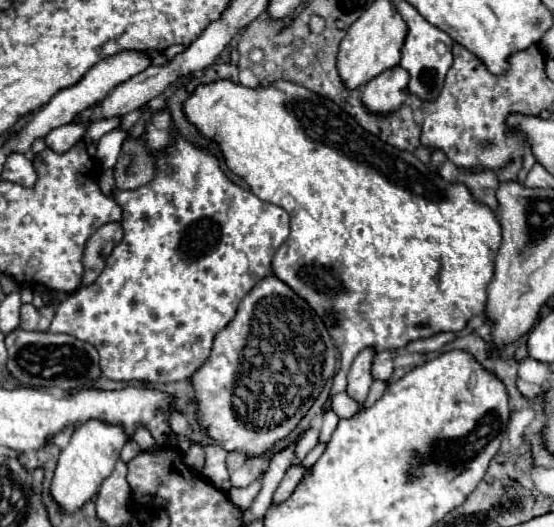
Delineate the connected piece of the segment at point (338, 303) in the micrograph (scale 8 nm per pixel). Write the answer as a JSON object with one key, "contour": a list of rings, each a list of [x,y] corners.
{"contour":[[[214,80],[210,84],[196,86],[196,90],[186,98],[182,110],[184,110],[186,120],[190,124],[194,124],[204,138],[218,144],[218,148],[222,150],[222,156],[226,160],[226,166],[236,176],[244,178],[244,182],[250,186],[250,190],[260,200],[272,202],[290,214],[290,236],[284,242],[284,246],[280,246],[276,250],[276,254],[272,258],[272,274],[276,278],[280,278],[284,284],[288,284],[300,298],[304,298],[310,304],[310,308],[324,320],[330,336],[334,338],[336,346],[340,348],[340,354],[342,354],[340,372],[332,380],[330,398],[340,392],[346,392],[350,364],[362,348],[376,346],[382,352],[382,350],[402,348],[404,344],[408,344],[412,340],[432,336],[436,332],[460,332],[472,316],[476,316],[484,310],[484,304],[486,304],[484,292],[494,276],[494,258],[496,258],[496,250],[500,248],[500,240],[502,240],[500,232],[502,230],[494,216],[494,210],[490,210],[484,204],[478,204],[472,198],[472,194],[468,192],[468,188],[464,188],[464,184],[446,182],[444,178],[434,174],[426,164],[420,164],[420,160],[414,154],[386,146],[386,144],[378,142],[376,136],[372,140],[372,134],[366,132],[350,114],[340,110],[338,104],[334,104],[332,100],[322,98],[322,96],[318,100],[318,94],[310,92],[304,86],[292,84],[288,80],[276,80],[276,82],[272,82],[268,86],[260,86],[260,88],[248,88],[248,86],[236,84],[232,80]]]}

